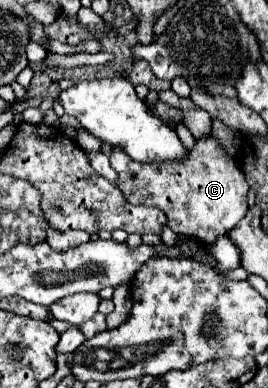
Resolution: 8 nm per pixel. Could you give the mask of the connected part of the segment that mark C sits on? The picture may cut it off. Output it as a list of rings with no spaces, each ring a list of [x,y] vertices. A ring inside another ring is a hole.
[[[213,136],[211,140],[197,140],[183,164],[163,164],[163,168],[131,164],[131,160],[127,160],[127,156],[123,156],[117,148],[109,160],[119,174],[119,188],[131,204],[161,208],[167,214],[169,228],[173,232],[187,238],[197,238],[207,246],[211,246],[219,236],[227,236],[249,210],[249,184],[243,170],[225,154]]]

